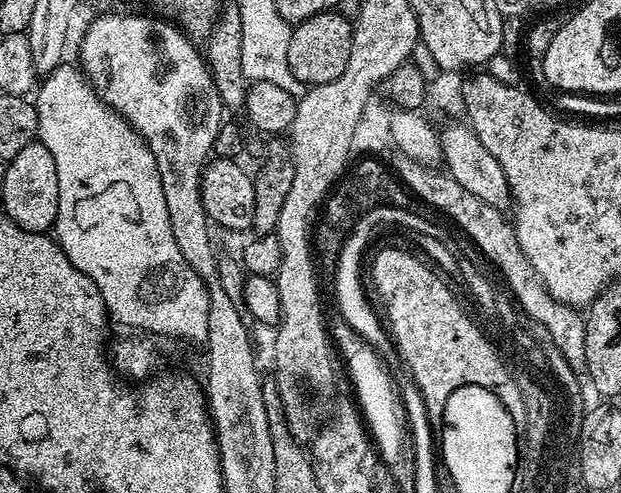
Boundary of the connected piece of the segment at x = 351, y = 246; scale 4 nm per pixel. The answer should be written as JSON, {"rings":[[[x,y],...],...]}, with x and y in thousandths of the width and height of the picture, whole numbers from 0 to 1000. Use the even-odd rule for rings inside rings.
{"rings":[[[636,418],[626,428],[609,424],[609,430],[591,432],[580,442],[549,503],[549,515],[544,521],[544,531],[535,560],[538,562],[538,596],[544,621],[543,635],[570,671],[580,675],[580,682],[586,684],[596,702],[602,704],[610,716],[618,718],[623,706],[630,704],[631,694],[617,651],[612,647],[610,635],[607,641],[599,629],[599,621],[586,596],[586,584],[580,568],[578,531],[609,458],[630,458],[641,467],[652,465],[673,471],[691,467],[692,458],[691,452],[686,452],[683,440],[660,428],[660,422],[655,420]],[[628,442],[634,442],[630,456]],[[654,450],[657,450],[655,458]]]}

